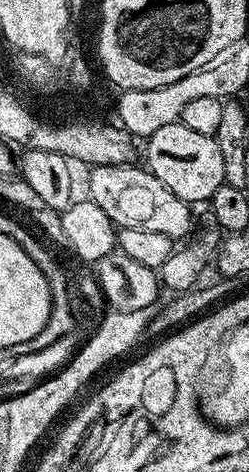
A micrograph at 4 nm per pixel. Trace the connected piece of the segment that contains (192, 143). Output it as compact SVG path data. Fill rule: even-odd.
M175 121L147 134L146 141L148 141L147 172L153 173L163 185L170 187L170 191L174 191L178 199L189 203L211 202L214 191L218 191L218 187L224 184L222 151L218 151L215 137L201 135L199 131Z

